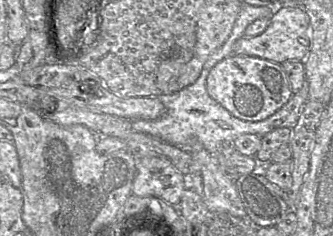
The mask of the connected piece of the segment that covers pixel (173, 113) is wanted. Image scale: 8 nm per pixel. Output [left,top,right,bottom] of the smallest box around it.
[132,69,309,154]

